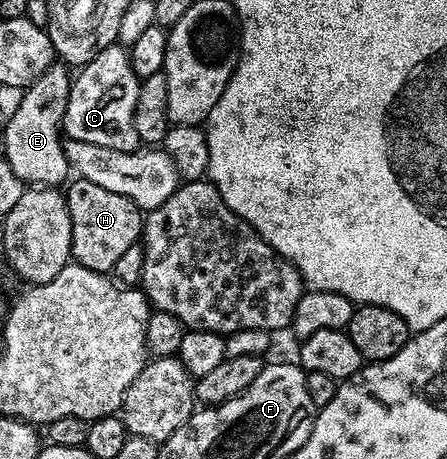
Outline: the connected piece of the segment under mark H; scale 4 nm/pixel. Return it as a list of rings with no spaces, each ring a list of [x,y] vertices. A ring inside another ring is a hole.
[[[81,178],[75,181],[75,184],[71,183],[64,192],[72,218],[70,254],[73,263],[88,270],[113,273],[116,261],[124,255],[128,246],[139,243],[144,213],[131,200],[124,198],[124,194],[112,194],[112,190],[104,190],[96,186],[96,182],[88,182]]]

